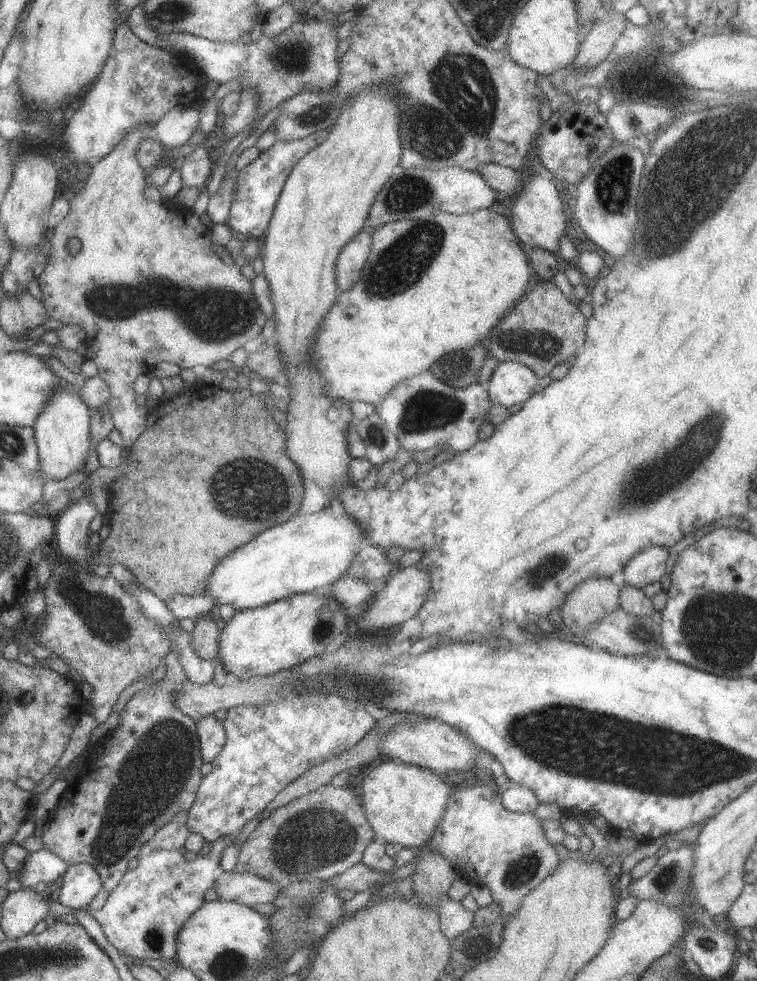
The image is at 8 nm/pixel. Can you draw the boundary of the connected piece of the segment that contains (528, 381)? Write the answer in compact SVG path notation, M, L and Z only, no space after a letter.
M501 361L487 379L487 398L491 404L509 408L521 404L534 393L538 376L517 361Z

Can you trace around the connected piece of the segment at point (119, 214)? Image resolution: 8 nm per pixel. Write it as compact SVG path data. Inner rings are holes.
M141 122L141 124L133 126L133 128L128 128L127 134L119 140L119 144L116 144L105 156L91 164L91 172L87 174L85 182L81 184L81 188L75 192L73 200L70 201L67 214L57 226L48 232L49 256L47 256L47 262L45 262L41 274L37 277L41 291L40 302L43 304L45 314L49 318L53 318L55 322L59 322L59 324L79 326L85 332L87 345L91 347L89 360L97 368L96 375L109 388L110 399L107 400L106 407L114 430L121 436L123 450L135 442L135 439L143 432L143 429L151 419L151 414L147 412L147 408L145 406L137 406L135 403L132 384L138 374L151 372L157 362L172 362L180 369L199 370L209 368L211 364L219 360L227 360L237 348L241 348L245 342L260 334L261 328L263 328L263 324L266 321L263 312L257 308L255 298L251 294L251 281L247 280L245 276L241 276L241 270L233 264L234 258L231 257L225 247L211 242L210 228L199 222L198 217L191 208L187 208L184 204L172 205L169 200L162 204L162 202L153 202L143 197L144 174L135 158L135 150L141 144L141 140L145 140L148 131L149 124L145 124L145 122ZM69 238L77 238L79 240L80 248L75 256L71 256L67 252L66 244Z

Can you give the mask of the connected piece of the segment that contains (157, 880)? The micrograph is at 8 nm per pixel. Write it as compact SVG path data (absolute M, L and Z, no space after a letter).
M149 850L136 856L137 866L123 874L99 910L84 912L99 924L103 936L119 955L135 961L173 961L175 936L185 920L203 904L203 894L218 878L221 852L185 860L177 850Z

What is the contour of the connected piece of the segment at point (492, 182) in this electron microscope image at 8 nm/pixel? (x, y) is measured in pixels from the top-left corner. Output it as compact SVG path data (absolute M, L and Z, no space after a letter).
M485 163L479 164L474 170L495 190L495 192L503 192L510 198L513 198L515 190L519 190L523 182L524 174L513 168L499 166L498 164Z

